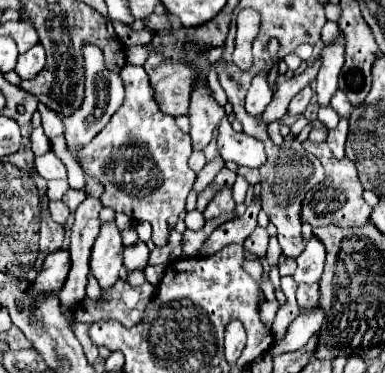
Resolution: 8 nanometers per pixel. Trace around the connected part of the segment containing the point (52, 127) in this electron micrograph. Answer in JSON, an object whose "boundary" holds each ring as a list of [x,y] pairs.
{"boundary":[[[38,103],[38,111],[42,115],[42,129],[46,133],[46,137],[56,137],[56,135],[62,135],[64,133],[64,127],[62,127],[62,121],[58,119],[58,113],[52,111],[50,107],[46,107],[44,103]]]}

